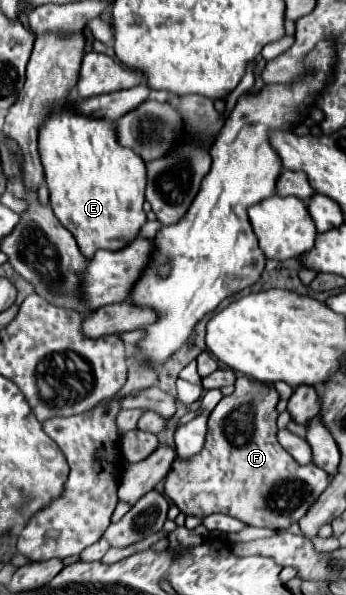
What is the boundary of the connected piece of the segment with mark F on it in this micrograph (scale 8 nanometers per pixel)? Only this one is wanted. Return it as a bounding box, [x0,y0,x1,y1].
[164,375,330,531]

